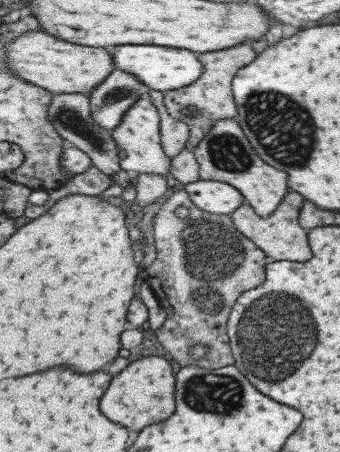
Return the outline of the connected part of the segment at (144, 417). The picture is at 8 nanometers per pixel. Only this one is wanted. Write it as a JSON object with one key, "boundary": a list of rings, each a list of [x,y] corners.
{"boundary":[[[142,356],[128,366],[122,376],[116,376],[106,398],[102,398],[102,412],[112,420],[136,432],[146,426],[168,420],[177,410],[176,378],[172,372],[172,364],[164,356]]]}

